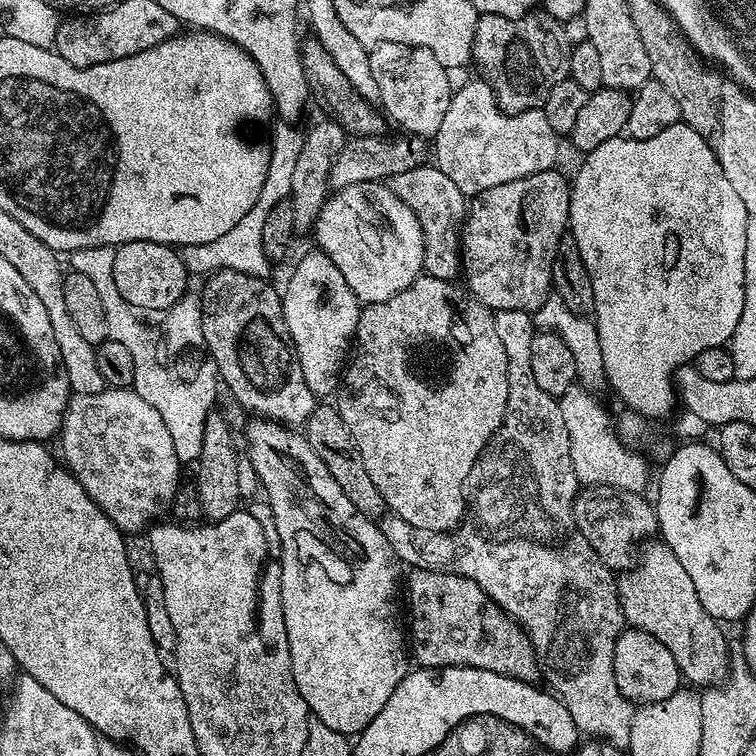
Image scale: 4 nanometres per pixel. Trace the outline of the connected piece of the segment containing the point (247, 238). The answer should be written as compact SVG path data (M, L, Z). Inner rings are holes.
M277 123L277 128L272 132L270 147L268 150L268 165L266 166L266 182L262 182L262 194L258 194L258 202L250 206L250 214L238 222L234 239L236 239L236 264L235 271L244 272L247 276L260 276L270 262L262 250L262 226L266 222L266 214L270 214L270 209L278 202L289 199L291 194L290 182L293 177L293 169L297 164L298 154L301 153L305 133L298 130L296 124Z

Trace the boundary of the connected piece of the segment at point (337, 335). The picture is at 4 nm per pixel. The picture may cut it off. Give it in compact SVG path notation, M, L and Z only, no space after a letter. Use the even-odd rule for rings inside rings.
M313 253L297 264L282 288L281 300L287 332L302 366L303 381L318 398L326 398L333 395L341 383L362 306L338 270L326 274L328 256Z

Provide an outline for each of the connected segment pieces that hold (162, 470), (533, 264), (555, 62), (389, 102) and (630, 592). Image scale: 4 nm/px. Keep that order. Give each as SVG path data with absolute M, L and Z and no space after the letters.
M108 386L102 392L73 395L60 423L59 440L59 455L72 477L108 515L110 522L125 534L143 533L159 517L156 515L171 505L182 485L182 461L178 454L174 454L174 442L170 438L170 430L166 430L166 422L162 422L158 410L154 410L154 406L150 406L150 402L143 400L131 387Z
M556 170L530 174L502 186L480 192L471 197L463 217L464 256L462 276L468 283L471 299L485 304L493 313L522 310L529 314L540 308L552 292L552 260L556 257L558 242L568 227L568 194L570 184Z
M547 14L527 16L485 16L476 22L471 63L486 79L496 95L496 105L506 113L540 108L558 82L569 79L570 45L563 34L563 23Z
M376 42L368 53L368 65L378 85L379 107L386 113L387 119L391 123L393 120L400 127L397 129L405 133L425 138L435 137L438 126L442 126L442 118L446 118L446 106L450 106L454 91L453 85L448 85L449 73L440 65L438 58L434 58L434 54L425 48L411 48L409 44L398 42Z
M652 538L639 549L638 559L632 567L621 571L616 580L616 593L620 599L620 609L625 621L631 627L642 630L646 634L654 634L670 654L674 654L674 662L678 662L678 670L685 681L688 680L697 689L704 690L717 682L723 681L730 659L730 647L724 637L721 621L710 618L706 610L702 610L702 602L698 602L698 594L694 591L694 582L690 582L682 562L678 562L670 546L659 538Z

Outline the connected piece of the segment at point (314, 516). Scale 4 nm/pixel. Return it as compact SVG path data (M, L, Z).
M256 418L251 421L253 424L248 428L248 460L252 463L252 468L256 471L256 476L260 479L260 484L264 487L264 492L268 495L268 508L272 511L272 524L276 527L276 536L280 539L280 589L282 590L282 614L286 622L286 638L290 646L290 666L294 674L294 686L298 686L298 694L306 702L309 713L315 719L322 721L330 730L338 730L338 734L352 738L364 731L371 720L376 717L378 710L390 702L390 694L402 682L402 678L410 671L410 652L406 647L406 624L400 621L400 608L396 605L396 568L398 561L390 542L386 542L384 531L375 519L369 518L346 498L342 486L334 482L330 470L314 454L310 442L299 431L291 427L277 424L263 418Z

